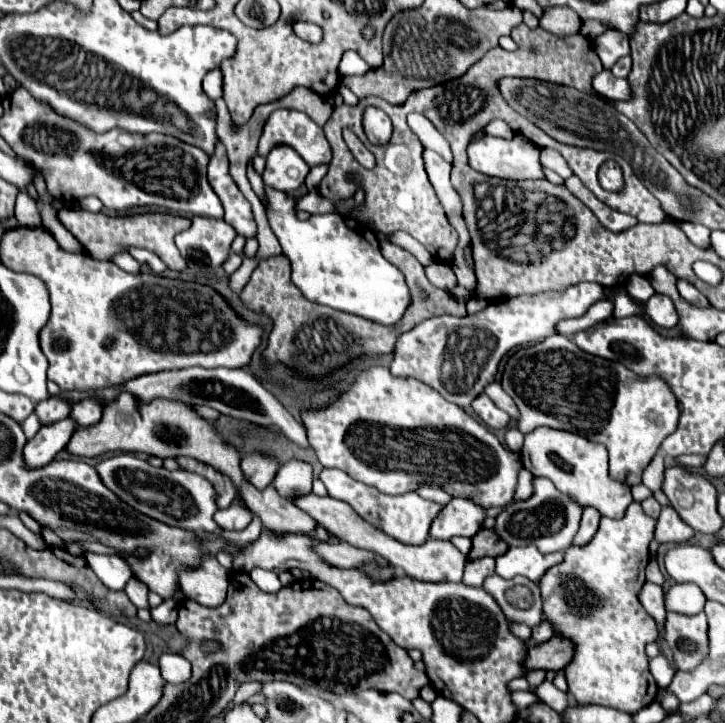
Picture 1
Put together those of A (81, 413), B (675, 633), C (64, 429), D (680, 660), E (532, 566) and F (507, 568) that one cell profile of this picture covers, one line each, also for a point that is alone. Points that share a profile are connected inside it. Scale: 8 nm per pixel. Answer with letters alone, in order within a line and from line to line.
A
B D
C
E F

